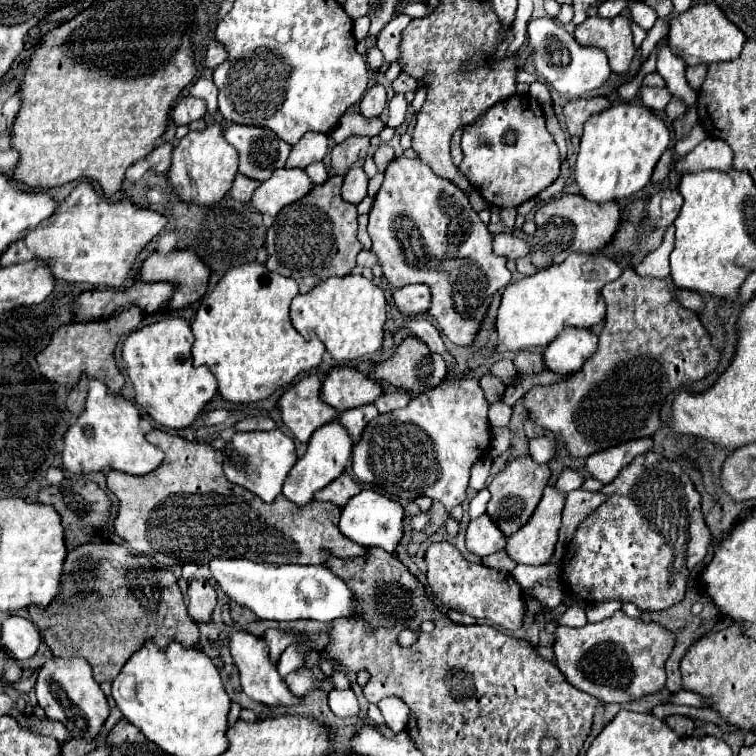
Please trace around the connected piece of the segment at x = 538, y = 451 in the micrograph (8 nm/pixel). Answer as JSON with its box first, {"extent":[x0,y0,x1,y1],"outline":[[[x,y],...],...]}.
{"extent":[526,438,557,464],"outline":[[[526,438],[529,453],[538,464],[545,464],[557,452],[557,441],[554,438]]]}

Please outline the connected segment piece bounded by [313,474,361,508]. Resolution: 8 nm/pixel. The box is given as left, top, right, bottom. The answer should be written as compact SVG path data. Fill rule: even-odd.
M341 474L339 478L335 478L331 484L327 484L323 490L317 490L313 494L313 500L323 500L323 502L333 502L335 506L345 506L345 502L349 498L353 498L355 494L361 492L359 482L355 482L349 474Z

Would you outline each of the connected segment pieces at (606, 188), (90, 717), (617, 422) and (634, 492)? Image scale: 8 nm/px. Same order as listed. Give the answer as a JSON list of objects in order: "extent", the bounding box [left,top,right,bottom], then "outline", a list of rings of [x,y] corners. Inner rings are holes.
[{"extent":[573,102,671,202],"outline":[[[619,102],[585,122],[577,162],[573,166],[575,182],[581,194],[593,202],[609,202],[629,198],[639,192],[651,178],[651,172],[667,150],[671,132],[667,124],[641,104]]]},{"extent":[35,656,109,738],"outline":[[[73,656],[67,660],[49,658],[39,672],[35,690],[37,702],[45,710],[47,718],[61,722],[73,738],[93,738],[109,716],[107,698],[93,678],[91,664],[81,656]]]},{"extent":[521,268,719,458],"outline":[[[625,268],[617,280],[603,288],[603,298],[607,304],[605,328],[599,334],[599,348],[583,364],[585,368],[571,374],[565,382],[533,386],[521,398],[529,420],[535,426],[563,438],[571,458],[587,458],[593,452],[627,442],[623,438],[651,438],[659,428],[659,408],[665,396],[685,382],[701,380],[717,366],[719,352],[713,348],[711,338],[701,326],[697,314],[681,306],[671,292],[673,282],[669,282],[669,278],[641,278],[633,268]]]},{"extent":[563,452,711,612],"outline":[[[645,452],[625,466],[619,476],[601,488],[607,500],[587,514],[569,540],[563,556],[563,584],[589,602],[621,600],[633,602],[641,612],[665,610],[683,600],[689,572],[707,556],[711,532],[701,510],[701,494],[695,490],[689,474],[663,454]]]}]

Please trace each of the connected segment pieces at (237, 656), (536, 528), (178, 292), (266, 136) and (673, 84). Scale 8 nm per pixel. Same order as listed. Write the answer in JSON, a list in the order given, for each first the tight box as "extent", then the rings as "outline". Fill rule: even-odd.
[{"extent":[229,631,303,708],"outline":[[[235,631],[229,634],[229,647],[233,662],[239,670],[241,688],[251,700],[261,702],[265,706],[275,706],[275,708],[277,706],[295,708],[295,706],[299,706],[303,702],[299,696],[295,696],[289,690],[285,680],[279,678],[276,665],[269,662],[269,653],[265,648],[265,642],[261,638],[257,638],[257,636],[248,631]]]},{"extent":[505,486,565,566],"outline":[[[547,486],[545,492],[543,492],[543,498],[541,502],[537,504],[533,516],[529,518],[529,522],[517,530],[515,534],[511,534],[507,538],[507,546],[505,546],[505,552],[507,556],[517,562],[517,564],[525,564],[525,566],[543,566],[549,562],[549,558],[553,556],[553,550],[555,550],[555,544],[557,544],[557,532],[559,532],[559,526],[561,526],[561,510],[563,510],[563,502],[565,502],[565,496],[563,494],[557,494],[553,486]]]},{"extent":[139,250,209,308],"outline":[[[189,250],[179,252],[153,252],[141,266],[139,276],[143,282],[171,282],[173,294],[167,302],[167,308],[183,308],[197,302],[209,280],[209,268]]]},{"extent":[223,124,291,182],"outline":[[[229,124],[223,136],[239,154],[239,172],[257,182],[271,178],[273,170],[283,168],[291,152],[287,142],[259,126]]]},{"extent":[655,42,697,108],"outline":[[[659,42],[655,46],[655,54],[657,54],[657,72],[663,76],[669,94],[681,100],[687,108],[695,106],[697,92],[689,88],[685,80],[685,62],[681,62],[681,58],[671,54],[667,42]]]}]

